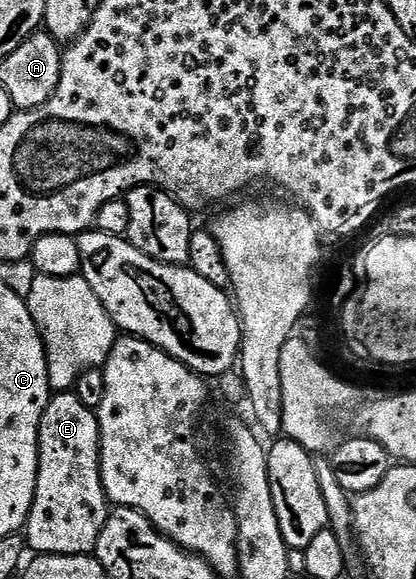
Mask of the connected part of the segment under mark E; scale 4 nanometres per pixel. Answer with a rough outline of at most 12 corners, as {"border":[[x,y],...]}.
{"border":[[59,392],[25,542],[94,555],[109,513],[99,416]]}

